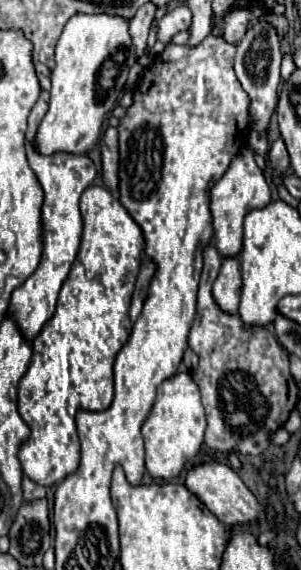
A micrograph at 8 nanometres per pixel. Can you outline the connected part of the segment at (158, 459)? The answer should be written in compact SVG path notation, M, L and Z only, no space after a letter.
M178 372L166 378L158 386L158 396L148 414L142 436L146 446L146 470L154 480L170 480L178 476L186 462L194 458L204 442L204 428L206 428L206 414L200 402L200 390L192 380L190 372Z

